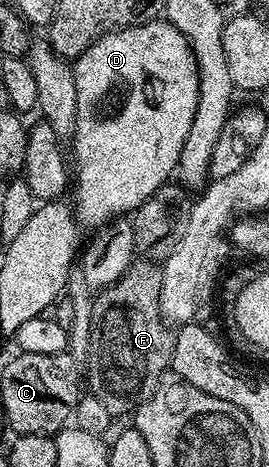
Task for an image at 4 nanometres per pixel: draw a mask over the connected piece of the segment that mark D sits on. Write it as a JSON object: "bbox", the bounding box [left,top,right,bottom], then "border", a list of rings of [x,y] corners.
{"bbox":[72,19,198,227],"border":[[[155,19],[143,21],[140,25],[127,25],[109,33],[103,33],[98,40],[93,41],[76,58],[72,65],[72,72],[76,83],[76,127],[72,138],[72,144],[74,144],[72,173],[76,178],[72,185],[72,193],[74,189],[74,205],[78,208],[78,217],[84,224],[101,227],[108,221],[121,218],[123,215],[133,214],[134,210],[147,201],[161,185],[167,184],[175,176],[180,151],[184,151],[184,139],[188,139],[188,131],[192,131],[192,115],[196,115],[198,64],[194,58],[192,47],[183,33],[176,31],[176,27],[170,21]]]}

